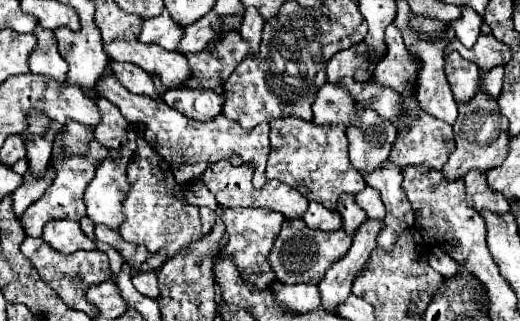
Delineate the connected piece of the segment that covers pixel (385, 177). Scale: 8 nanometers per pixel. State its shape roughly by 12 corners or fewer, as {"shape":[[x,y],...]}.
{"shape":[[387,162],[365,176],[387,208],[377,248],[391,252],[415,222],[401,186],[403,172]]}

